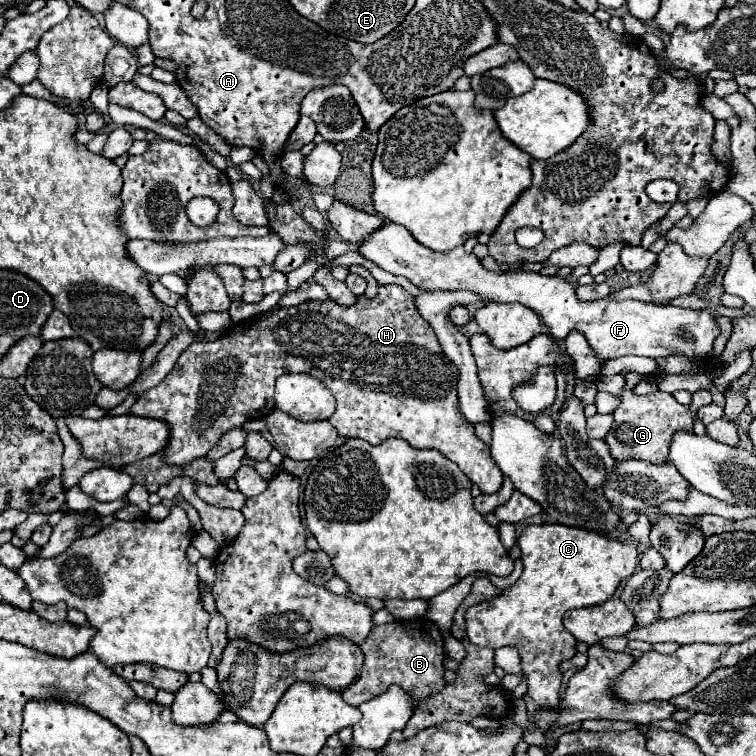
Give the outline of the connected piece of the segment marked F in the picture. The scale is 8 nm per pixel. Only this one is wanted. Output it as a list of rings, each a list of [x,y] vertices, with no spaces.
[[[394,223],[374,231],[374,235],[370,235],[358,251],[380,269],[406,277],[420,289],[472,291],[482,301],[522,303],[542,319],[542,323],[548,327],[548,335],[556,341],[564,341],[574,329],[580,331],[600,361],[616,359],[622,355],[642,355],[652,359],[666,355],[686,355],[690,359],[704,361],[712,353],[712,341],[720,335],[720,329],[708,311],[692,311],[674,305],[656,307],[652,303],[632,299],[580,301],[576,297],[574,285],[562,277],[544,277],[540,273],[520,269],[512,269],[508,273],[488,271],[474,253],[468,253],[466,257],[464,247],[456,247],[446,253],[434,253],[432,249],[420,245],[402,225]]]

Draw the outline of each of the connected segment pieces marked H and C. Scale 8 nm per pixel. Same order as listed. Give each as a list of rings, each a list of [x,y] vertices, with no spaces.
[[[380,285],[374,299],[362,295],[352,307],[340,307],[326,299],[320,301],[320,307],[314,301],[308,301],[298,307],[278,309],[268,317],[254,317],[228,329],[216,341],[188,345],[166,379],[144,391],[132,405],[130,413],[166,421],[170,427],[170,439],[162,453],[164,461],[168,465],[186,465],[192,459],[204,457],[230,429],[240,427],[248,419],[262,419],[266,411],[274,411],[276,377],[284,373],[310,373],[336,397],[338,405],[328,421],[340,437],[358,437],[372,445],[390,437],[400,437],[412,447],[436,449],[446,459],[454,461],[482,493],[490,495],[502,487],[504,475],[490,457],[488,445],[476,437],[474,425],[470,425],[460,413],[456,397],[458,369],[442,353],[436,333],[428,323],[424,323],[424,319],[420,319],[412,299],[414,297],[400,285]]]
[[[548,523],[548,525],[528,525],[518,537],[518,545],[522,549],[522,563],[524,571],[520,579],[508,589],[502,591],[500,597],[478,603],[476,607],[470,607],[466,611],[466,635],[470,643],[478,647],[516,647],[522,659],[522,671],[528,681],[528,695],[540,705],[540,707],[556,707],[560,703],[560,685],[562,685],[562,671],[560,663],[568,661],[576,655],[576,639],[563,625],[563,617],[570,609],[600,605],[608,601],[618,585],[628,579],[636,565],[638,565],[638,549],[632,541],[616,541],[616,539],[604,539],[604,535],[596,535],[594,531],[580,531],[574,527],[564,527],[560,523]]]

